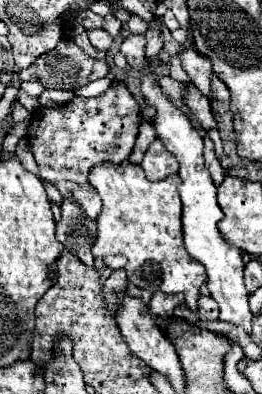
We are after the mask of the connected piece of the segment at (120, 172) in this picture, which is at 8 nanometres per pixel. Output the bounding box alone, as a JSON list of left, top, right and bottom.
[88,162,206,310]

